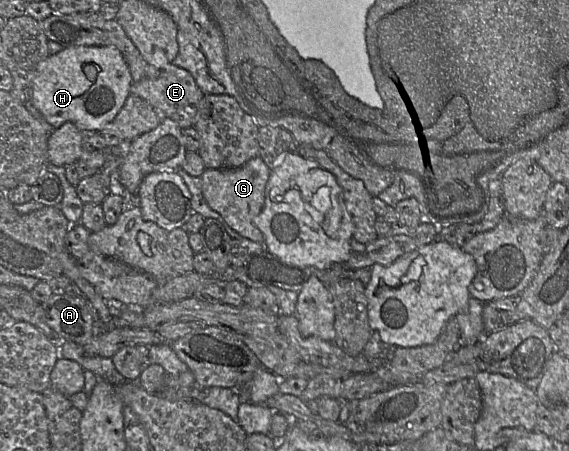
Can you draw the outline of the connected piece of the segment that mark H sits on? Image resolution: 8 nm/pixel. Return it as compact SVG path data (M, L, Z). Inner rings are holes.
M65 47L39 64L30 81L30 103L55 129L71 122L80 131L90 133L114 121L131 94L132 84L126 60L116 47Z

